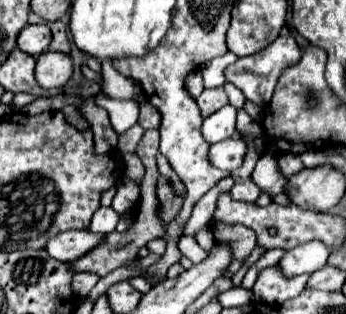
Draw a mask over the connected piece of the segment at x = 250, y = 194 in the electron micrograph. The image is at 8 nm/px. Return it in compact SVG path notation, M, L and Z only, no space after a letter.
M237 137L243 139L248 146L246 150L246 156L244 156L244 162L240 168L231 171L230 175L234 179L234 186L230 190L230 196L237 201L255 203L260 196L260 188L252 182L250 174L254 170L254 164L258 162L260 158L260 152L256 150L256 146L253 141L255 137Z

